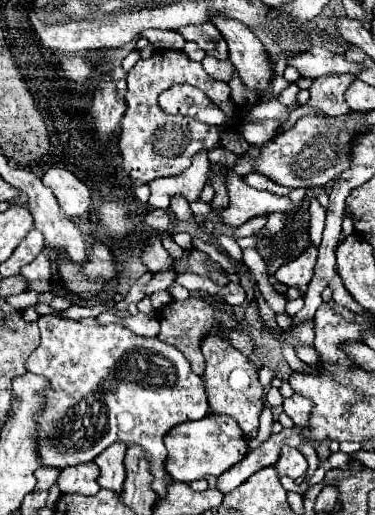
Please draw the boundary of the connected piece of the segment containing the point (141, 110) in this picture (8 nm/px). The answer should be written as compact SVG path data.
M157 50L151 58L139 58L137 64L129 70L127 76L127 112L121 120L119 132L119 152L123 158L123 168L127 174L141 182L149 184L155 178L177 176L185 168L191 166L193 154L199 150L213 150L221 146L221 130L219 126L203 124L189 116L171 116L159 108L159 94L171 88L173 84L191 84L203 90L225 114L239 116L241 110L229 102L229 86L227 82L219 82L211 78L199 62L187 58L183 50Z

